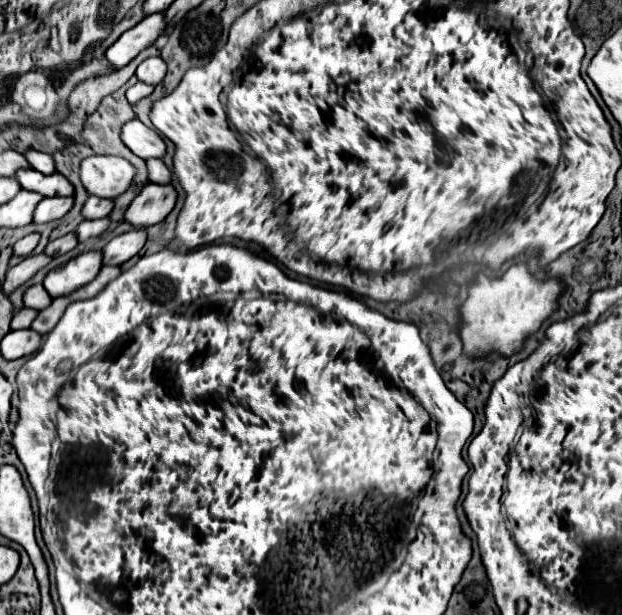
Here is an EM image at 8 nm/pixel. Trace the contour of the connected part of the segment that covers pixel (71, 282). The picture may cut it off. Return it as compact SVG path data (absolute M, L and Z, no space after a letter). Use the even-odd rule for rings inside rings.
M84 252L72 258L64 268L48 272L48 276L44 278L44 288L52 298L70 294L76 288L92 282L100 268L102 268L100 252Z

